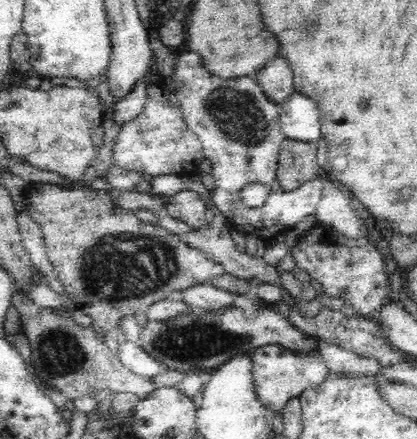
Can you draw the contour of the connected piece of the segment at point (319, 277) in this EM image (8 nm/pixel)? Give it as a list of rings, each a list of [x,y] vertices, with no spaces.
[[[317,222],[308,231],[304,231],[300,235],[300,239],[294,241],[290,255],[293,255],[294,261],[300,269],[308,272],[312,279],[322,284],[324,294],[343,299],[345,303],[352,305],[354,311],[365,317],[374,317],[379,307],[389,298],[390,287],[387,271],[389,260],[386,260],[384,255],[380,253],[380,249],[376,249],[374,241],[366,235],[363,228],[357,238],[350,238],[332,226]]]

